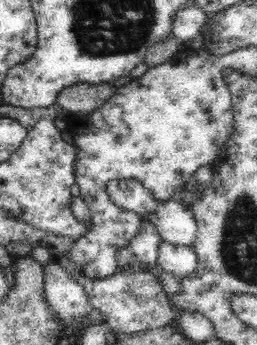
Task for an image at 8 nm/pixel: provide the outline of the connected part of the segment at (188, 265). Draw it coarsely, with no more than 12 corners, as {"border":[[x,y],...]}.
{"border":[[161,237],[155,269],[175,277],[191,273],[199,261],[192,247]]}

